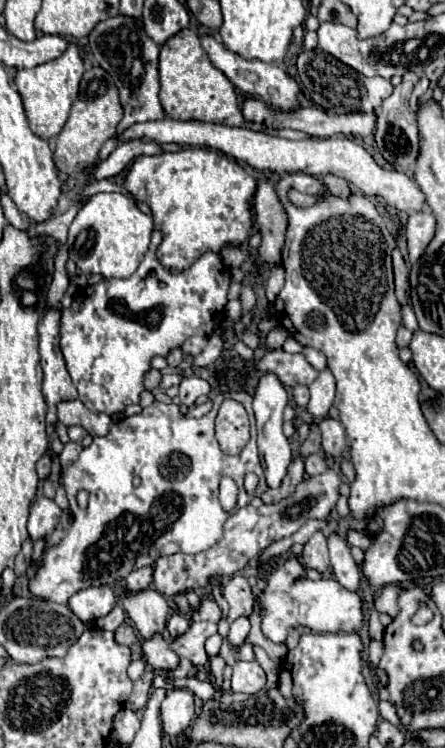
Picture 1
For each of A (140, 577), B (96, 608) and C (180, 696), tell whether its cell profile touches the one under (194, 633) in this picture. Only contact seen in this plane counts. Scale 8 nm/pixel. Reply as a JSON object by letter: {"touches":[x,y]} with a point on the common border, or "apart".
{"A":"apart","B":"apart","C":"apart"}

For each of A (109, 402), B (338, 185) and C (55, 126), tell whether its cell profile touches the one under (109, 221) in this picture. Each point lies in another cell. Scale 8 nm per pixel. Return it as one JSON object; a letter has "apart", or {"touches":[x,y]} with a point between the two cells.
{"A":{"touches":[137,266]},"B":"apart","C":"apart"}

